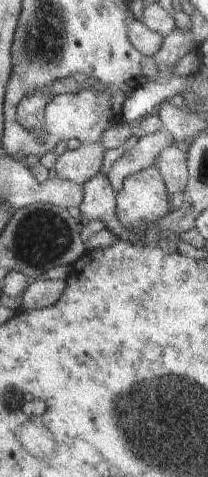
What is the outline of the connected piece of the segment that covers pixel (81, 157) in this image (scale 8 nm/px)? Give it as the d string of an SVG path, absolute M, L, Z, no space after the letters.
M80 144L75 151L64 151L56 158L54 169L62 181L73 181L81 186L100 173L106 147L101 144Z

